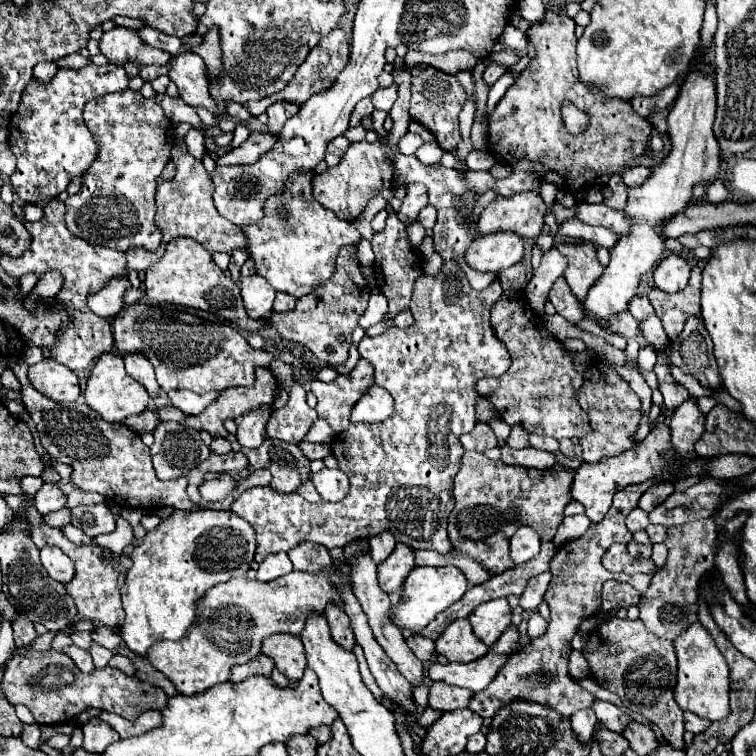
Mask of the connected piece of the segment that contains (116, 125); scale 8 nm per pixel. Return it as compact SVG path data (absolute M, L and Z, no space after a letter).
M131 89L89 101L83 117L99 143L99 155L83 175L81 191L65 201L67 229L91 245L117 251L143 247L155 253L163 239L155 225L155 179L171 159L171 119L165 117L161 105Z

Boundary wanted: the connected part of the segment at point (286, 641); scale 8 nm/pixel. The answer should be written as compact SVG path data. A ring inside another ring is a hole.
M279 633L279 635L271 635L263 639L263 647L261 651L265 655L269 655L275 663L275 667L289 679L289 681L299 681L305 667L307 667L307 659L305 659L305 649L303 643L297 635L287 635L287 633Z

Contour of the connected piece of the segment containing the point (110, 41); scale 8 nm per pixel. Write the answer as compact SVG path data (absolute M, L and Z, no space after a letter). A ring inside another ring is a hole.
M125 27L105 31L103 37L99 39L99 51L113 65L125 65L129 61L137 63L139 67L165 65L171 57L167 51L145 45L137 35L137 29L125 29Z

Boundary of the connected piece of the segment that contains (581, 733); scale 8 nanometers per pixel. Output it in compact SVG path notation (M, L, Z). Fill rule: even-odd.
M589 707L589 709L581 709L581 711L575 711L571 715L571 725L573 725L573 731L575 735L581 739L581 741L591 741L591 735L593 735L593 725L597 723L597 717L595 717L595 711Z

